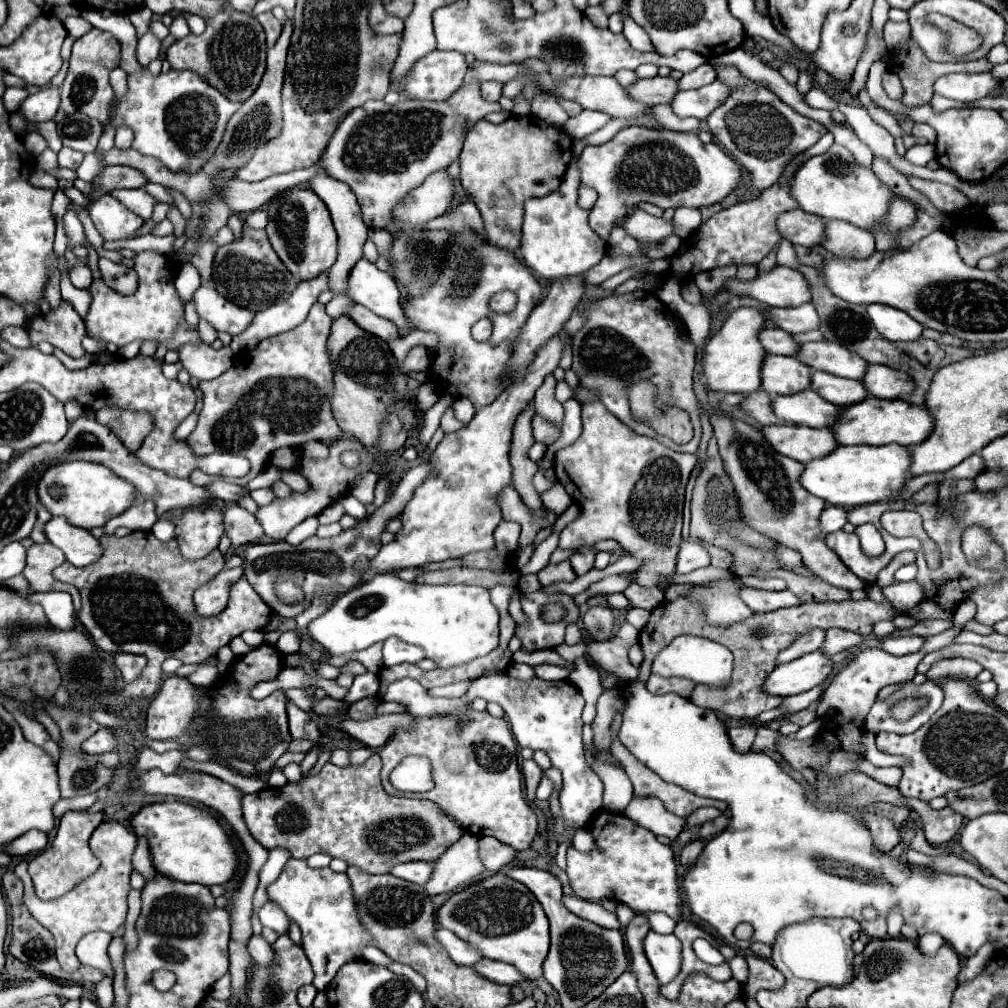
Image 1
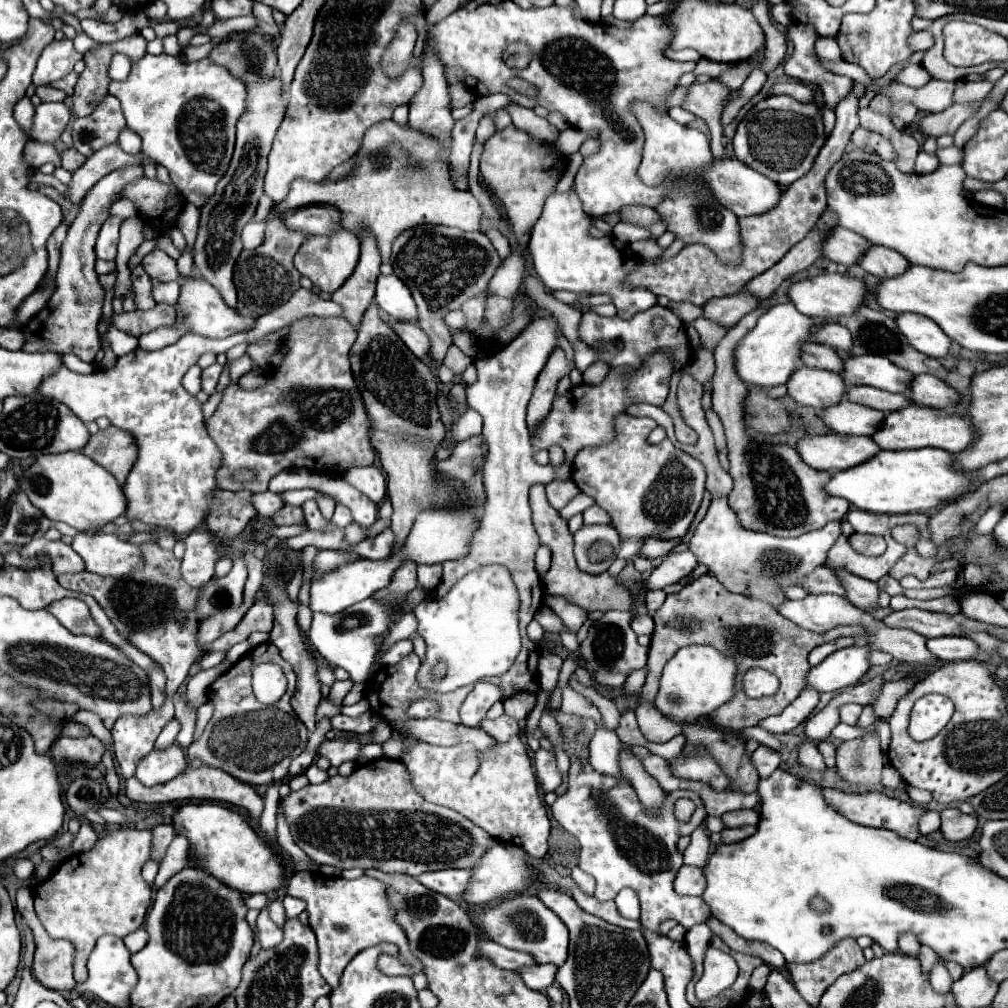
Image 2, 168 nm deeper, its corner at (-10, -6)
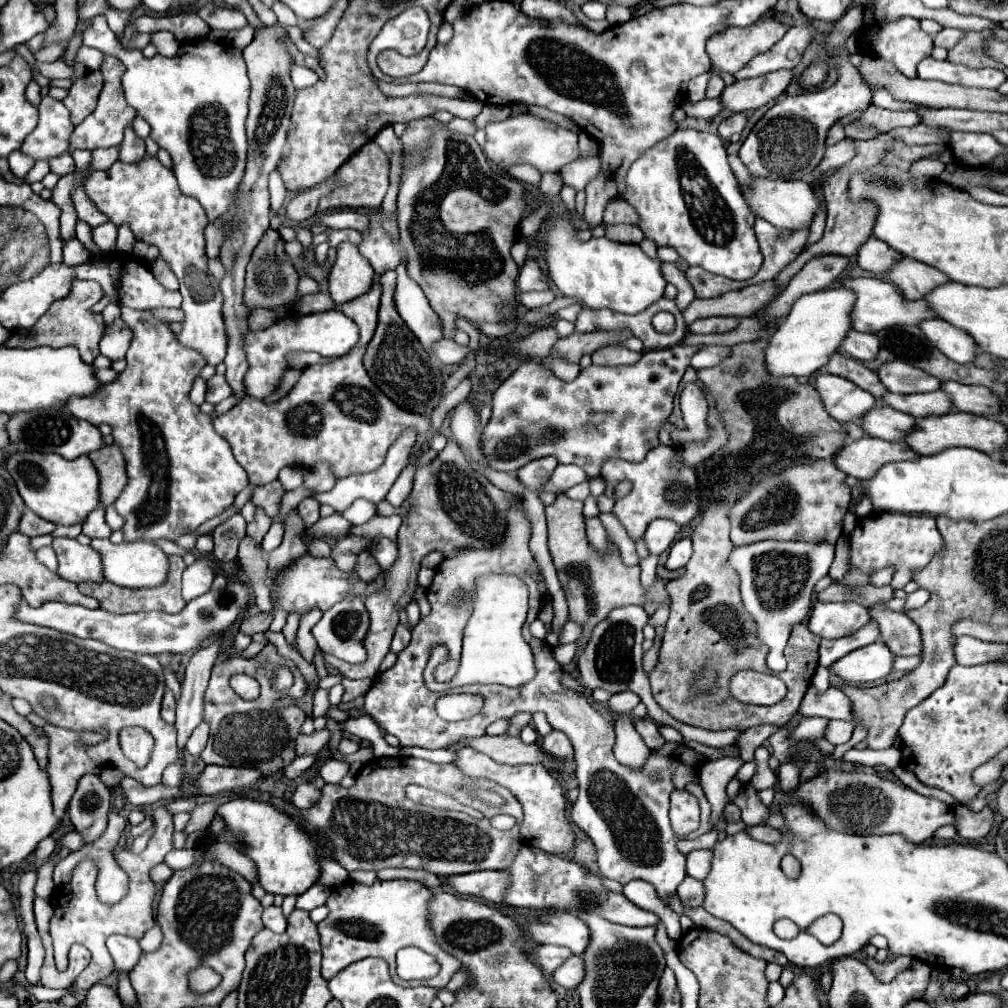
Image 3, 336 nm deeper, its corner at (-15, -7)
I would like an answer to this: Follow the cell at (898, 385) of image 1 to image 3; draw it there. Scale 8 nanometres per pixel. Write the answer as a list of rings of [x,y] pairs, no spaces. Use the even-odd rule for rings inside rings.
[[[943,382],[941,386],[953,400],[955,408],[971,414],[997,414],[1003,400],[985,386],[965,386],[959,382]]]

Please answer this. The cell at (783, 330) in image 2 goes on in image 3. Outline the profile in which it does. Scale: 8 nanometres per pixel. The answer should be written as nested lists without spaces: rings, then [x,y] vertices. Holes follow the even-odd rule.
[[[827,288],[801,296],[789,316],[781,320],[765,350],[767,370],[773,376],[811,376],[823,368],[829,358],[839,350],[851,330],[851,312],[855,306],[855,292],[849,288]]]

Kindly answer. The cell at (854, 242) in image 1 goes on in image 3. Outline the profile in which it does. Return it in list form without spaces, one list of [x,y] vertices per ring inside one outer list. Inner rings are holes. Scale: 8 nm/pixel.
[[[903,258],[891,268],[889,280],[901,288],[905,298],[921,300],[927,296],[927,292],[931,292],[931,288],[945,284],[949,278],[933,266],[927,266],[913,258]]]

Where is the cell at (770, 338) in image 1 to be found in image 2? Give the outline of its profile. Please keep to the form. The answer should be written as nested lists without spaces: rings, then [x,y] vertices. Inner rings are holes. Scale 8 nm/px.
[[[812,341],[802,345],[802,363],[808,367],[828,369],[834,373],[842,371],[842,359],[838,357],[838,353],[826,345],[812,343]]]

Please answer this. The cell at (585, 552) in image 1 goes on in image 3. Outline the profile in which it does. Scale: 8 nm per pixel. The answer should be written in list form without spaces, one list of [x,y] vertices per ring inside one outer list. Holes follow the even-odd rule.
[[[597,516],[595,518],[587,518],[585,526],[587,526],[587,538],[591,540],[591,546],[597,548],[601,554],[605,554],[607,548],[609,548],[609,544],[611,544],[611,540],[609,540],[607,530],[603,528],[601,520]]]

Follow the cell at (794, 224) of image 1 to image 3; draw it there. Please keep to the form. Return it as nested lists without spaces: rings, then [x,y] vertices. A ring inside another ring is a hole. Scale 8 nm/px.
[[[869,238],[867,244],[863,244],[859,248],[859,252],[857,252],[859,266],[865,268],[865,270],[869,270],[869,272],[873,272],[873,274],[887,274],[891,270],[891,264],[895,264],[895,260],[899,260],[899,256],[903,256],[903,254],[899,254],[897,250],[893,250],[889,244],[885,244],[879,238]]]

